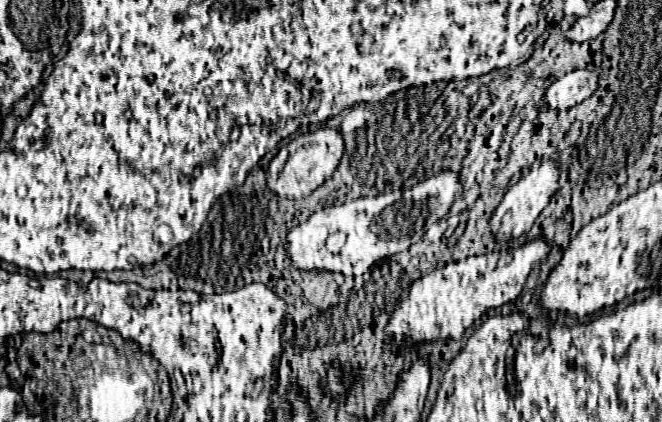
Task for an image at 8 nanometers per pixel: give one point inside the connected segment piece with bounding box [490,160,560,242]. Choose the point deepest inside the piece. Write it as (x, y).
(522, 203)

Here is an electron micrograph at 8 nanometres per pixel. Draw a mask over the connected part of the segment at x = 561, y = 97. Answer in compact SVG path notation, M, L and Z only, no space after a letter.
M572 70L546 88L544 102L550 108L566 110L566 108L572 108L572 106L584 102L588 96L594 94L596 88L598 88L598 74L596 72Z

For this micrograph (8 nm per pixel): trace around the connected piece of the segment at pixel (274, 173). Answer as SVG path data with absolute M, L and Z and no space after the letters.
M320 128L316 132L302 134L294 138L286 148L280 148L278 154L270 160L266 170L266 186L276 196L282 198L292 198L292 200L304 198L332 176L342 154L344 154L344 140L340 132L336 132L334 128Z

